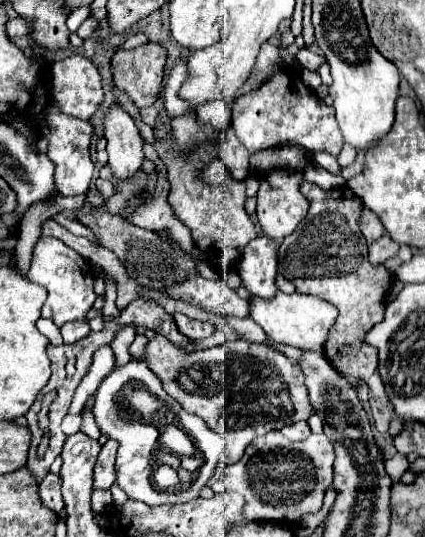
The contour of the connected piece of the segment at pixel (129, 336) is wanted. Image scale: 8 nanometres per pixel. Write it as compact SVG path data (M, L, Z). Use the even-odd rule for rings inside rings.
M130 324L130 326L122 326L122 330L116 334L116 338L114 338L114 342L112 342L112 350L114 350L114 354L116 354L116 364L124 364L124 362L128 362L132 356L128 354L128 346L132 344L132 340L134 340L134 326Z

